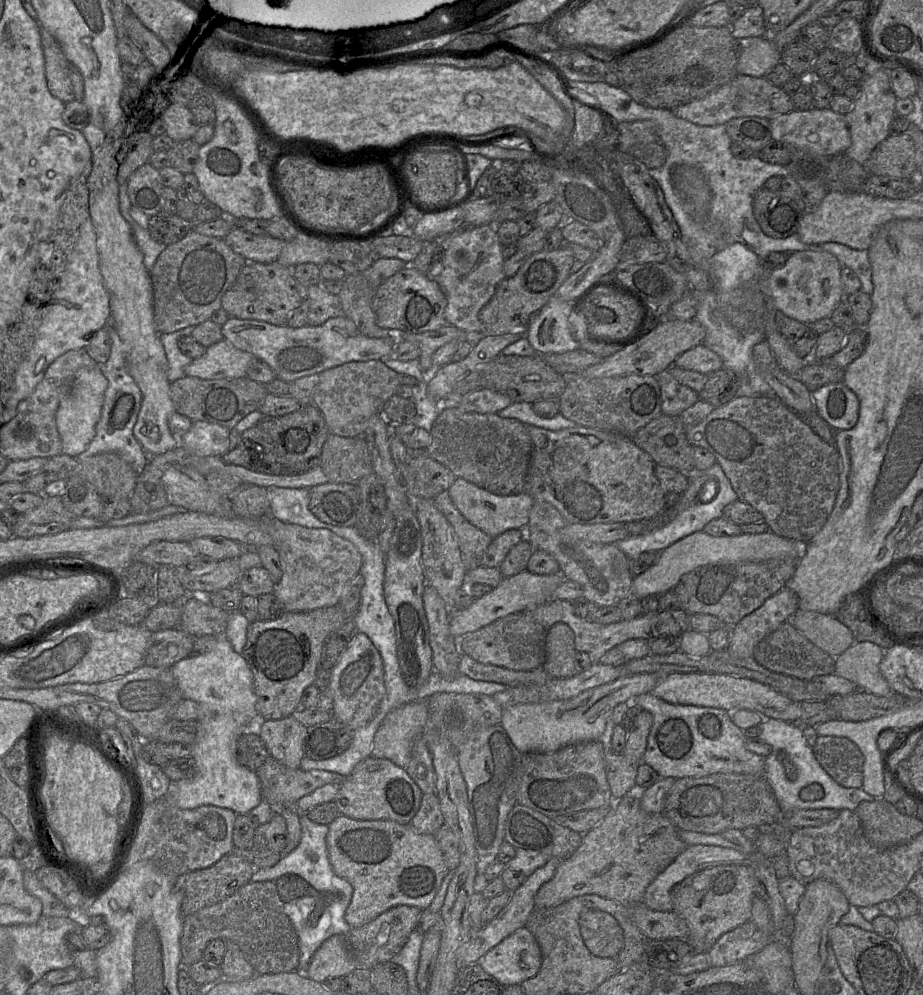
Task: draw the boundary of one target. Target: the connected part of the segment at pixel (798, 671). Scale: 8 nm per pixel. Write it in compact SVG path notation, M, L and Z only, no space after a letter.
M788 622L781 624L757 644L754 658L759 665L772 672L801 680L812 680L815 677L833 674L836 665L836 657L818 648Z

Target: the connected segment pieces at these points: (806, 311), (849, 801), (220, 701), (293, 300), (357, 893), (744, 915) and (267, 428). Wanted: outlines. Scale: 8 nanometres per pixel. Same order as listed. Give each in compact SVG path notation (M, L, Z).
M791 252L782 267L762 274L764 293L775 310L810 325L817 320L831 318L834 309L845 299L841 269L839 260L829 252Z
M764 717L760 729L759 738L771 746L771 753L765 758L764 774L784 813L801 809L855 811L863 801L883 799L869 795L861 788L846 788L836 783L817 761L803 735L803 728L794 722Z
M225 631L217 636L214 649L198 656L188 656L171 667L182 698L198 702L203 709L203 717L195 720L198 721L198 733L192 751L195 775L171 781L164 798L181 809L213 805L231 809L236 814L248 814L263 801L263 797L256 772L241 766L235 756L239 726L232 718L232 713L242 712L250 718L258 715L253 674L244 657L233 649Z
M248 261L236 283L224 294L222 307L230 317L260 320L282 326L287 324L291 314L306 298L306 288L295 279L292 268L277 262L265 264Z
M340 814L329 824L326 845L333 872L348 881L353 888L352 898L345 912L345 920L351 928L360 927L399 905L428 909L449 871L435 836L419 833L410 824L391 820L356 820Z
M745 864L717 865L686 878L672 891L673 911L687 924L689 929L688 943L694 952L709 951L717 940L726 932L751 920L752 901L756 895L754 871Z
M313 404L283 416L263 416L241 434L238 445L222 455L227 464L270 475L293 476L320 466L322 448L330 432L322 412Z

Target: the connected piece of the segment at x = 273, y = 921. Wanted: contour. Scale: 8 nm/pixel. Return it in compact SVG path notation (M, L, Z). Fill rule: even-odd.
M250 881L228 898L185 917L180 938L181 962L186 966L191 966L201 960L208 943L214 939L235 943L258 974L298 971L299 938L295 927L284 912L284 902L280 899L274 881Z

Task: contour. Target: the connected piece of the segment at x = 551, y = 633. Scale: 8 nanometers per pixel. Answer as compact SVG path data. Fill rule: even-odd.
M557 623L547 630L542 669L550 678L567 678L581 672L576 654L574 634L566 624Z

